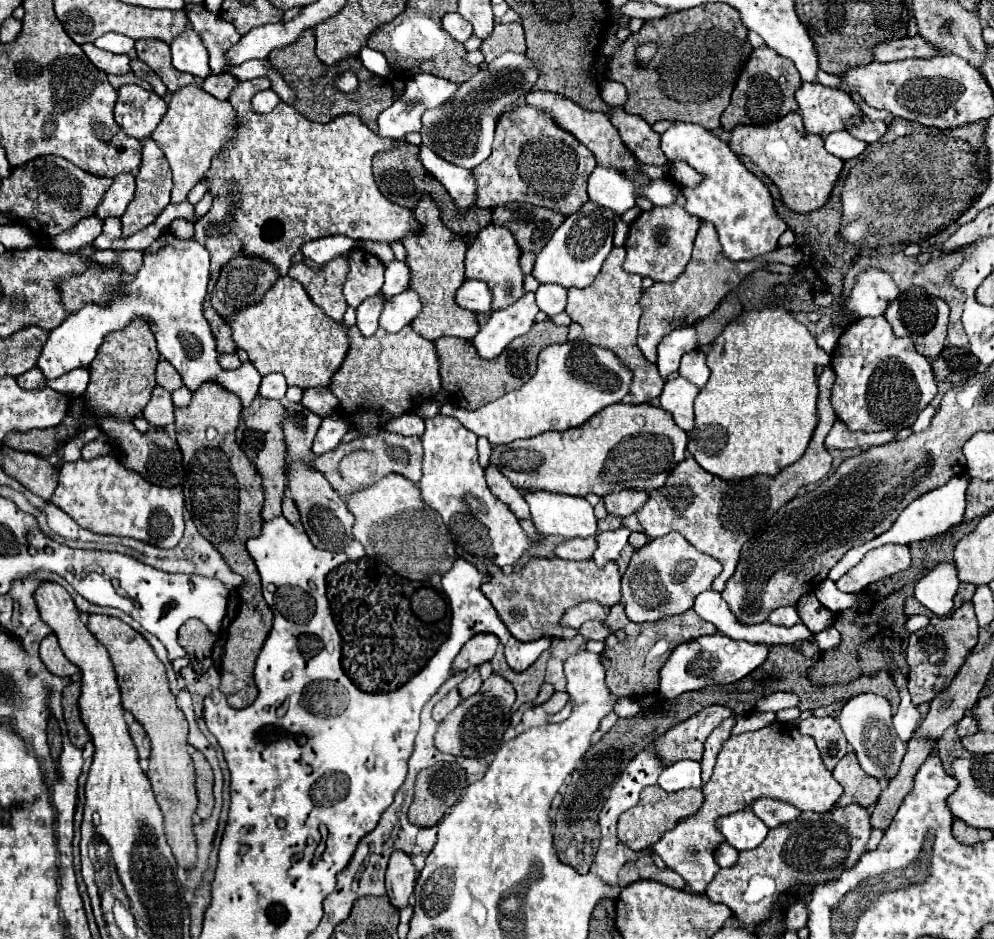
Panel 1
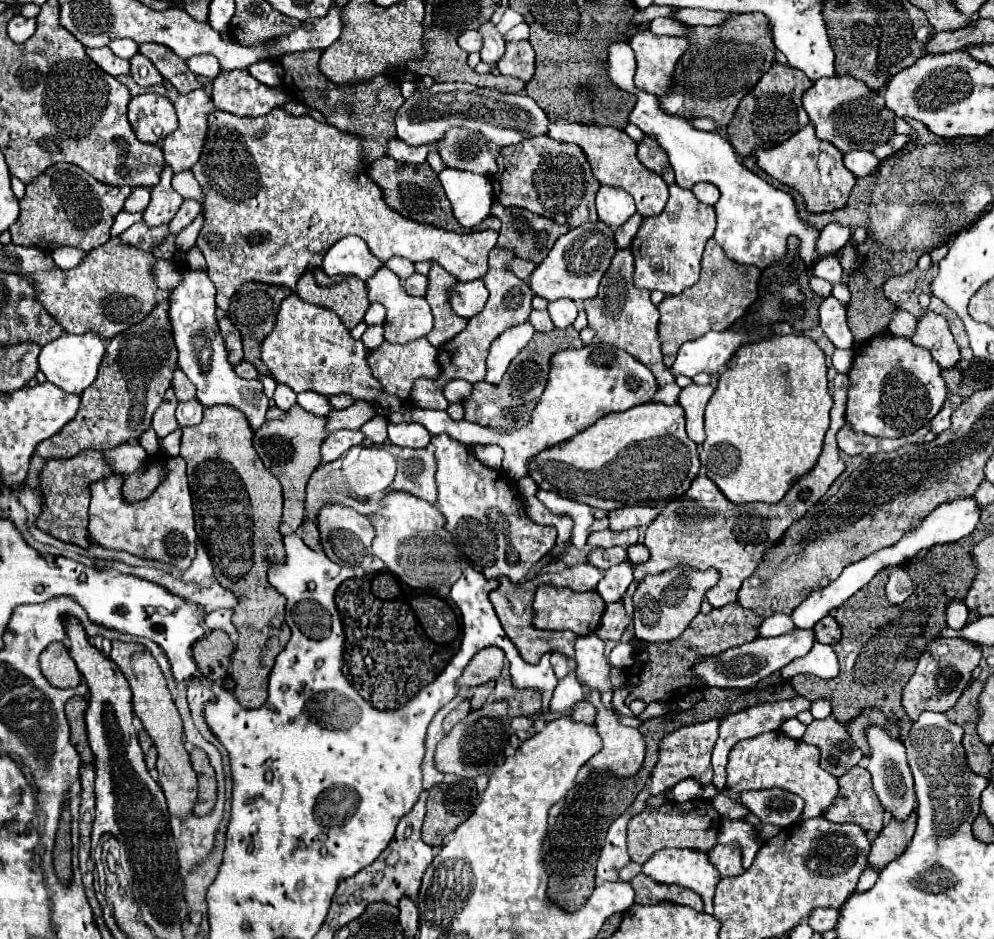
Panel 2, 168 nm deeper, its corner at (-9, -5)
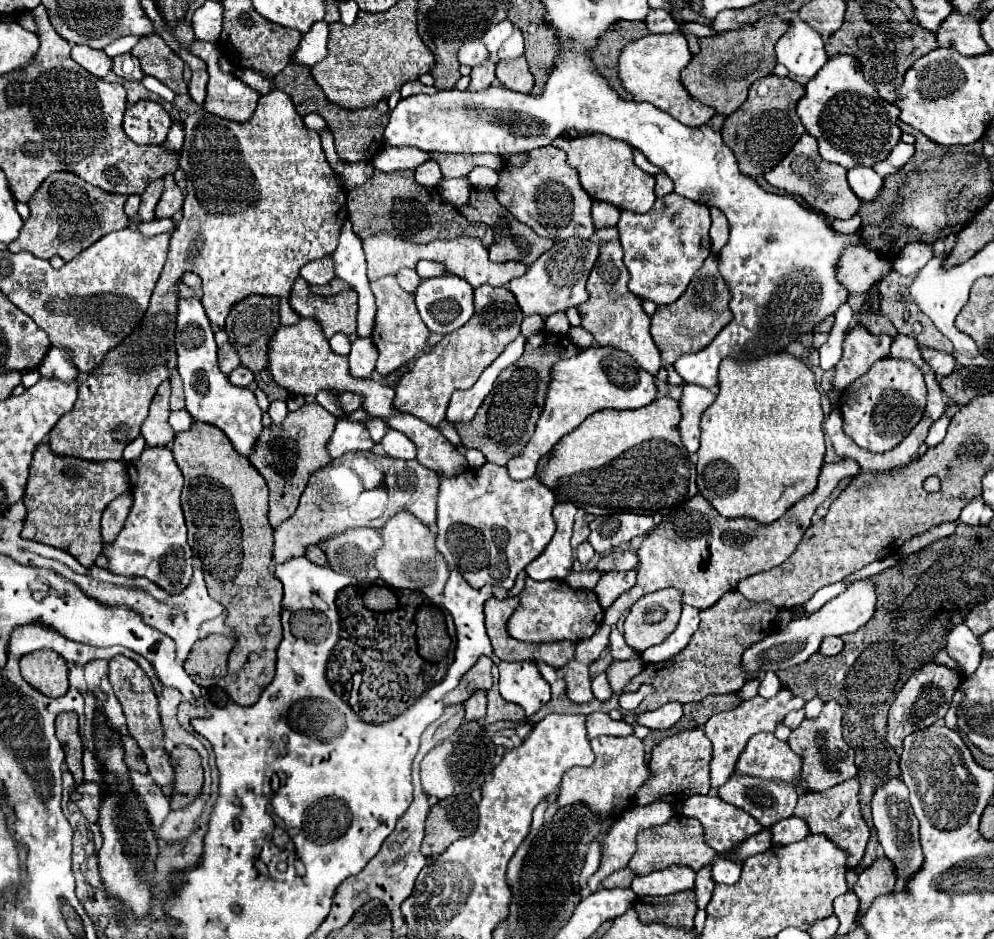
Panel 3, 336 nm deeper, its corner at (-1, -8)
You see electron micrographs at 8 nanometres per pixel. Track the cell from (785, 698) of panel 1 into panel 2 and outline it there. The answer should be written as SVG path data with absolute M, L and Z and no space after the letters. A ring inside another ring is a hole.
M797 695L793 699L785 699L785 701L775 701L775 703L763 703L763 705L755 705L755 707L749 707L749 709L743 709L743 711L737 711L737 713L731 713L729 717L725 717L719 725L719 739L717 739L717 745L713 749L713 771L715 771L715 777L713 777L713 785L723 791L725 789L725 767L727 767L727 755L729 751L733 749L733 745L737 745L741 739L747 739L747 737L757 737L759 733L765 733L765 731L777 731L787 719L793 719L797 713L801 711L807 711L811 705L809 699Z

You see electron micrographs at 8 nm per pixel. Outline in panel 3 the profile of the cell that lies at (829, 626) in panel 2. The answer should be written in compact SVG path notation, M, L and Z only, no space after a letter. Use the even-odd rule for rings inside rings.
M827 636L823 642L821 642L821 648L819 652L825 654L825 656L835 656L843 650L843 640L841 638L835 638L835 636Z

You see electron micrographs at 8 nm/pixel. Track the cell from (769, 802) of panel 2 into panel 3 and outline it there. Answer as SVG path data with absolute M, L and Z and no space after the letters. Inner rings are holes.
M733 774L719 788L719 798L751 814L759 824L763 824L763 828L771 828L793 814L799 796L787 784Z

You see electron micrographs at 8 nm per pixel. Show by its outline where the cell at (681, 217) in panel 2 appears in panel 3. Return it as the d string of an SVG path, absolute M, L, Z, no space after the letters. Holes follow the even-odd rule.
M675 192L657 198L653 208L645 214L623 210L617 228L625 252L625 266L631 274L629 290L655 304L675 302L711 252L711 216L707 206Z

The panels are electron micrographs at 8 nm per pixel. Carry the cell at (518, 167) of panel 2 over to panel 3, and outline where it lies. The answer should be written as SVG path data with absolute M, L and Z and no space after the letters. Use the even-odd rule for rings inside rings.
M543 146L529 152L529 160L521 166L505 164L499 172L499 182L493 188L497 200L523 224L531 226L539 236L565 240L571 236L591 238L595 232L591 220L591 196L581 188L577 172L567 164L563 150Z

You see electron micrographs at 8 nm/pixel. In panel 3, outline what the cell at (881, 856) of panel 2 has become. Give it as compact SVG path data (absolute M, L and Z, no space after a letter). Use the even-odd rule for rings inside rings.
M885 856L877 858L869 868L865 868L857 876L857 882L853 886L853 892L859 896L859 902L861 902L859 912L865 912L865 908L869 908L869 904L881 892L893 892L895 882L897 882L897 878L895 878L893 860L889 860Z

